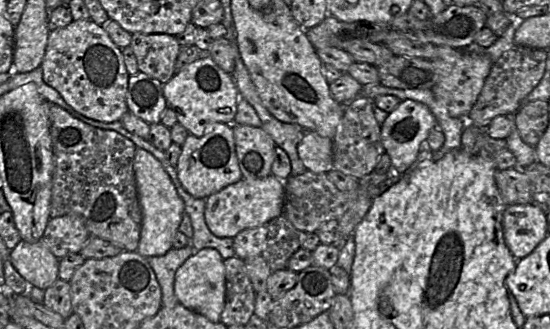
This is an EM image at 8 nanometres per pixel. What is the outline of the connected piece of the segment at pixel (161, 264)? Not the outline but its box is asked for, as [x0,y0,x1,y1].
[145,243,197,308]

